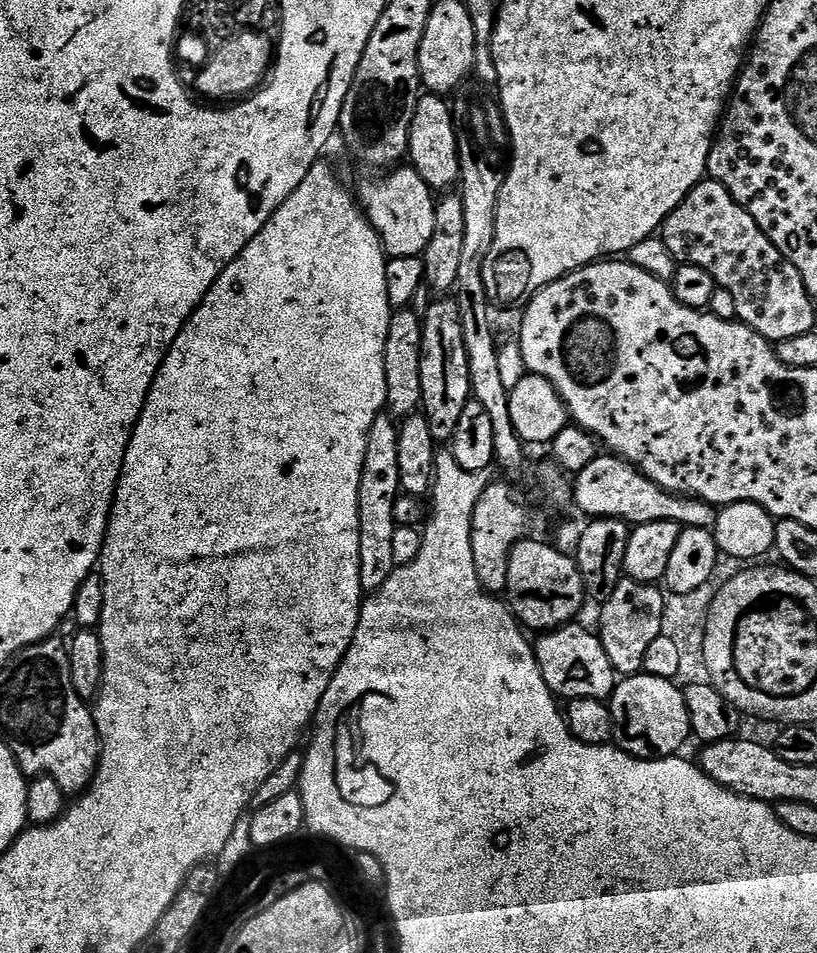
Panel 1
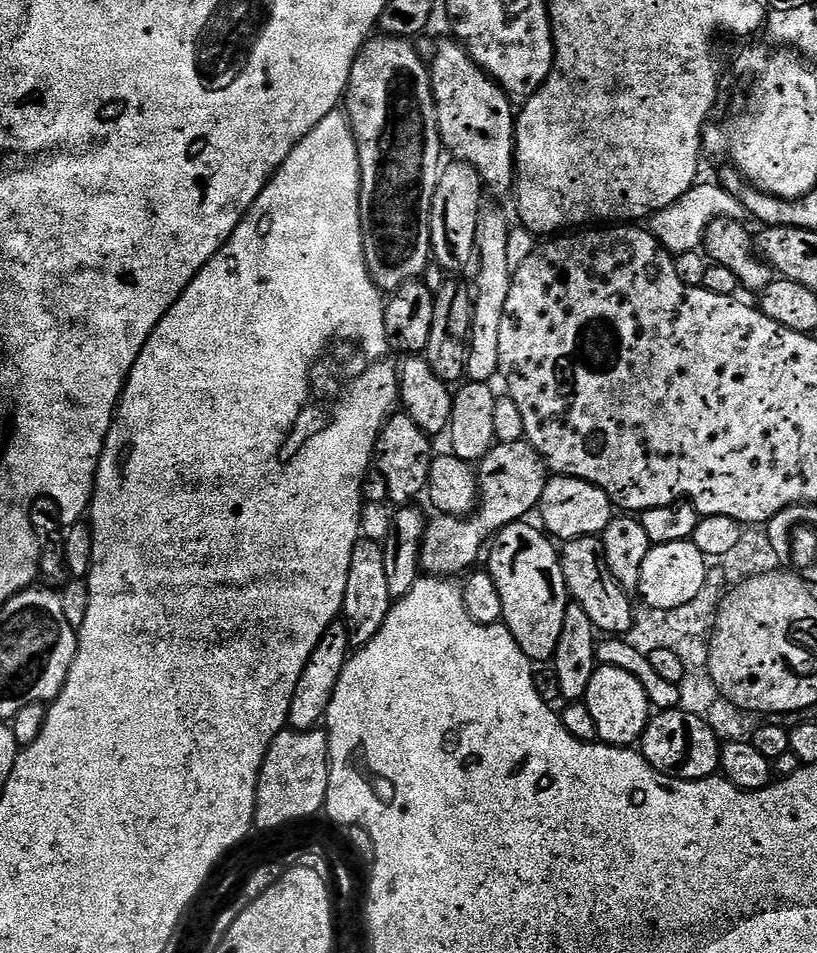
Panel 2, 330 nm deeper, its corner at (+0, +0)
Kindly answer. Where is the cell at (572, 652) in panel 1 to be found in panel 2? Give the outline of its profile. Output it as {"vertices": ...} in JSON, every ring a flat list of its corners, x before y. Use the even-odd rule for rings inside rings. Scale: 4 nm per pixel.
{"vertices":[[517,522,496,533,487,553,489,556,486,571,494,578,498,586,498,594,502,597,504,615,502,623,508,627,508,633,514,638,514,642,518,642,522,654,526,654,526,658,533,662,551,661,558,650,558,640,562,638,562,628,566,622,570,597,566,578,562,574,557,545,539,527,536,529,534,525,528,523]]}

